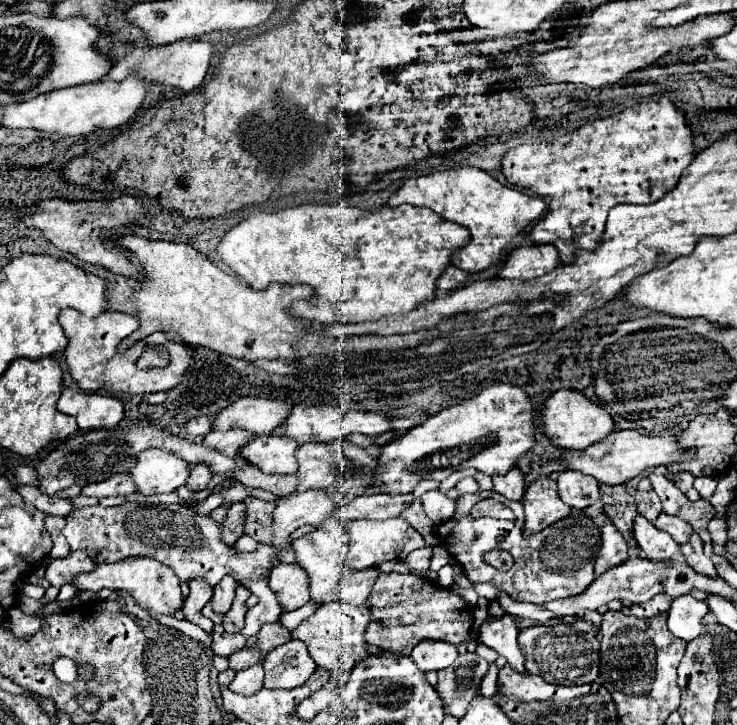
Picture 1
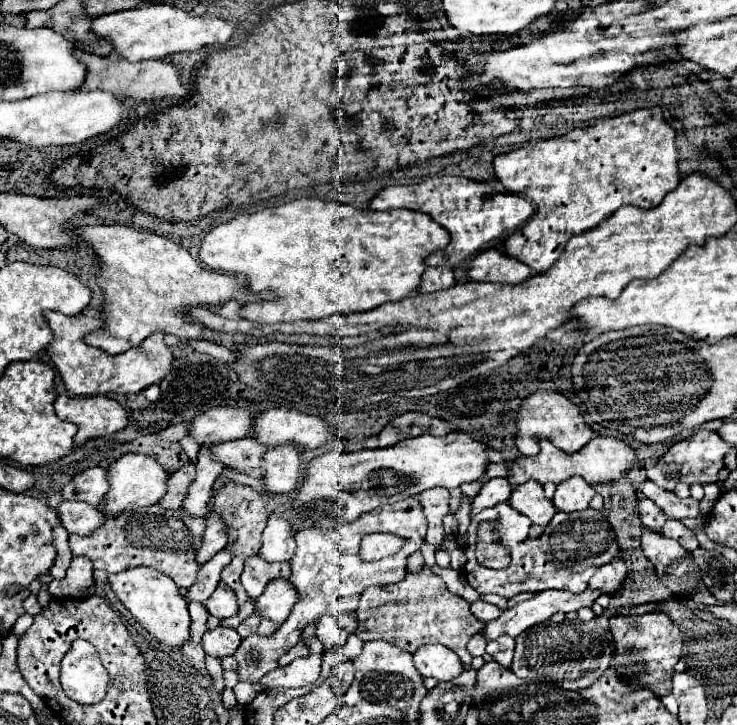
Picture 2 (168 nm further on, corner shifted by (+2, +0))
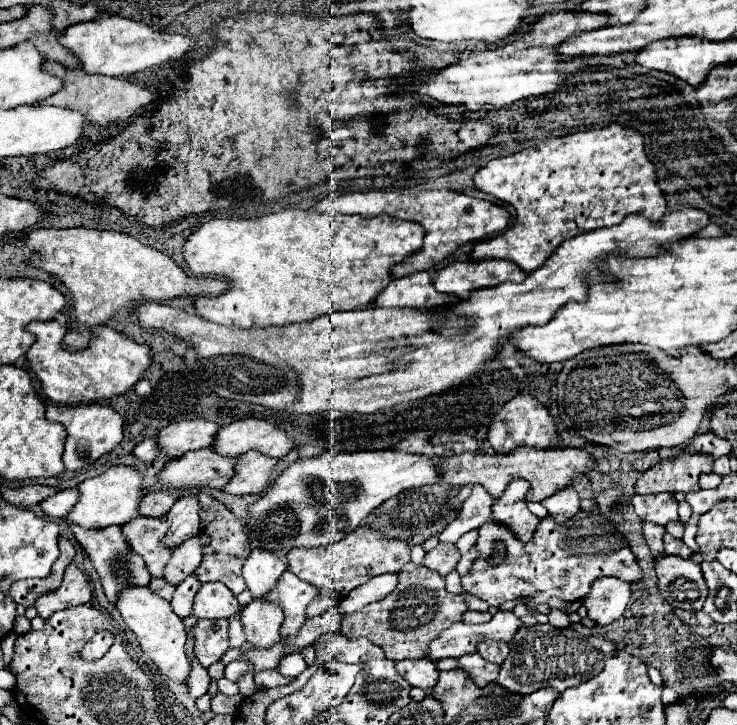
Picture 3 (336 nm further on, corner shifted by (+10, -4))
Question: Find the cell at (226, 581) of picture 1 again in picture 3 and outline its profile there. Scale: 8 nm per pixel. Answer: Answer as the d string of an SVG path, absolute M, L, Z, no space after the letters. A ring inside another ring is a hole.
M206 582L200 586L200 592L194 598L192 616L202 620L220 620L232 618L242 610L236 596L222 582Z

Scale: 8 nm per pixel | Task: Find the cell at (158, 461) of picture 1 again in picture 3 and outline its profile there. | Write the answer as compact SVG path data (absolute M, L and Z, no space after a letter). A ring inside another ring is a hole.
M112 466L100 476L88 478L78 486L78 502L64 518L66 522L74 522L82 528L106 528L112 524L126 524L128 520L138 516L138 504L144 496L140 490L142 472L130 466Z

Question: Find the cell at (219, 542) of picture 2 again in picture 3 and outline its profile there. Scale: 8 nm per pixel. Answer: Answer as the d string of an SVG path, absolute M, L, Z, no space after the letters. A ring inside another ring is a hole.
M194 536L186 540L182 546L174 548L172 560L168 560L164 568L164 580L178 586L180 582L184 582L186 576L190 576L198 568L200 562L202 562L202 546L200 538Z

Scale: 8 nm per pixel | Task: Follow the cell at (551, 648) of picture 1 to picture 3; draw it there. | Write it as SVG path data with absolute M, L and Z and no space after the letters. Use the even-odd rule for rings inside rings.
M536 624L530 628L520 628L510 642L510 654L500 666L498 684L512 692L528 696L540 688L552 686L558 692L572 688L600 674L606 662L606 654L600 650L602 636L584 636L572 628L554 628L550 624Z

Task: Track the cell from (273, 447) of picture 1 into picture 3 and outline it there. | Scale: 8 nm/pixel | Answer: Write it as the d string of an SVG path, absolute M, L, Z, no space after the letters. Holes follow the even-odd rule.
M212 448L186 452L184 456L170 460L156 480L168 490L192 490L192 488L222 488L232 478L234 458L216 454Z

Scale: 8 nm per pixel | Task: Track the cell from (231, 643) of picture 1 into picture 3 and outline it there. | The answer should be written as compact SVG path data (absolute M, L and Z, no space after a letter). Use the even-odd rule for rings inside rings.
M198 620L192 628L194 654L204 668L218 662L228 646L228 620Z

